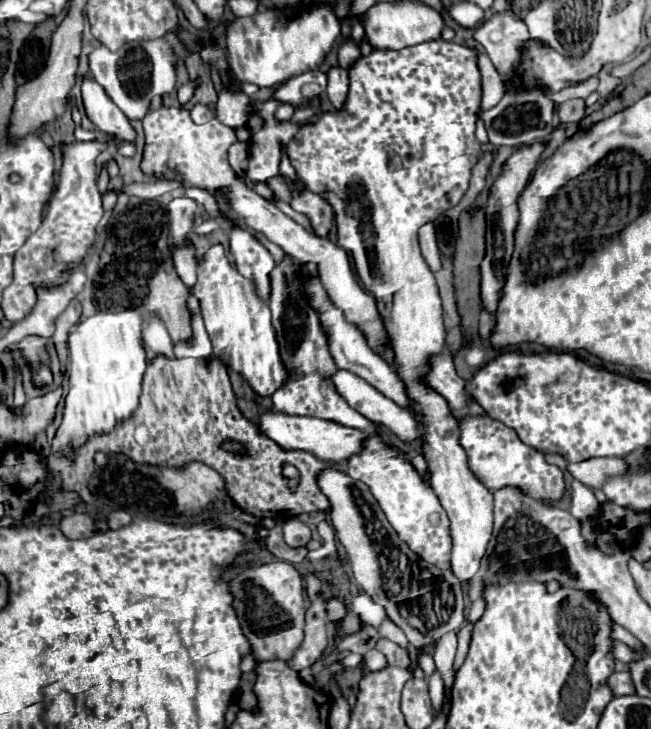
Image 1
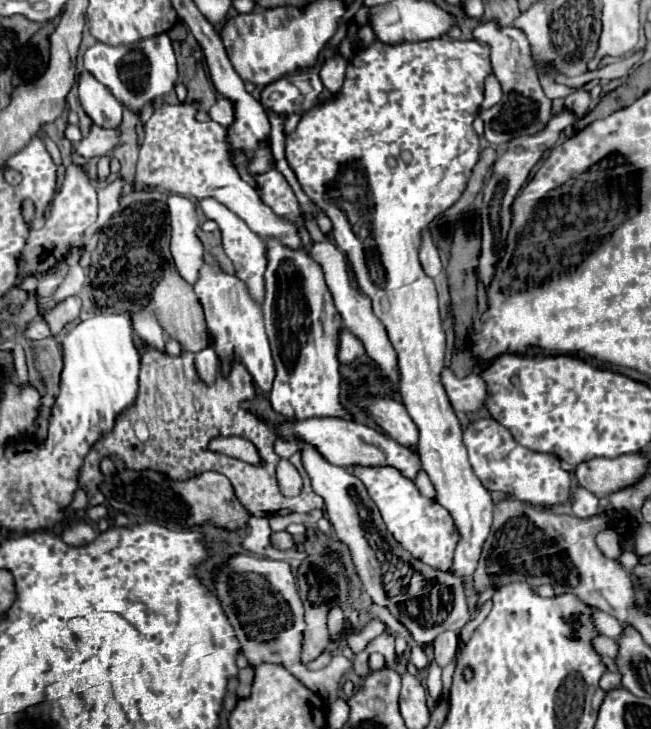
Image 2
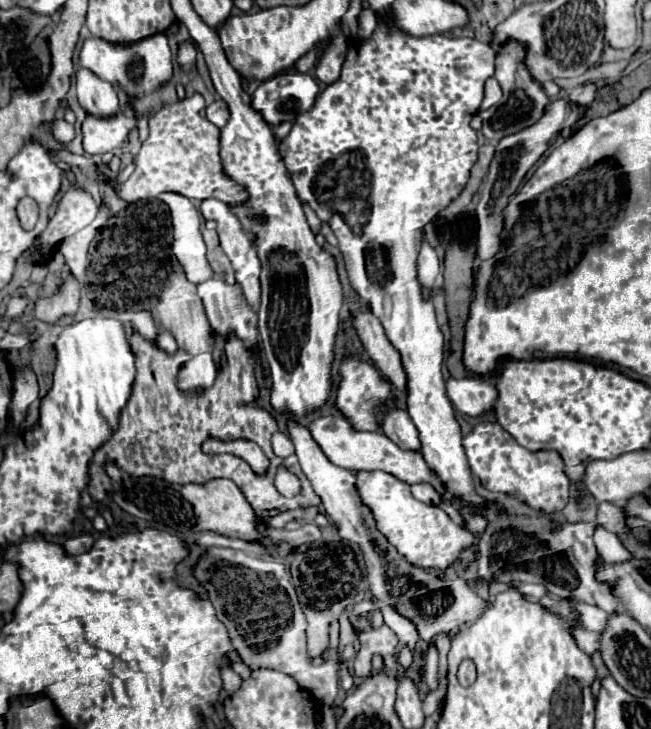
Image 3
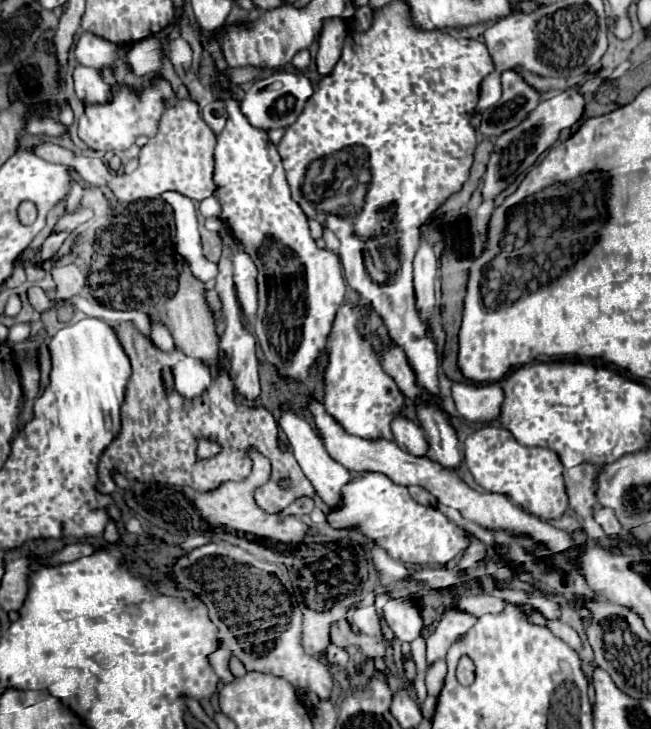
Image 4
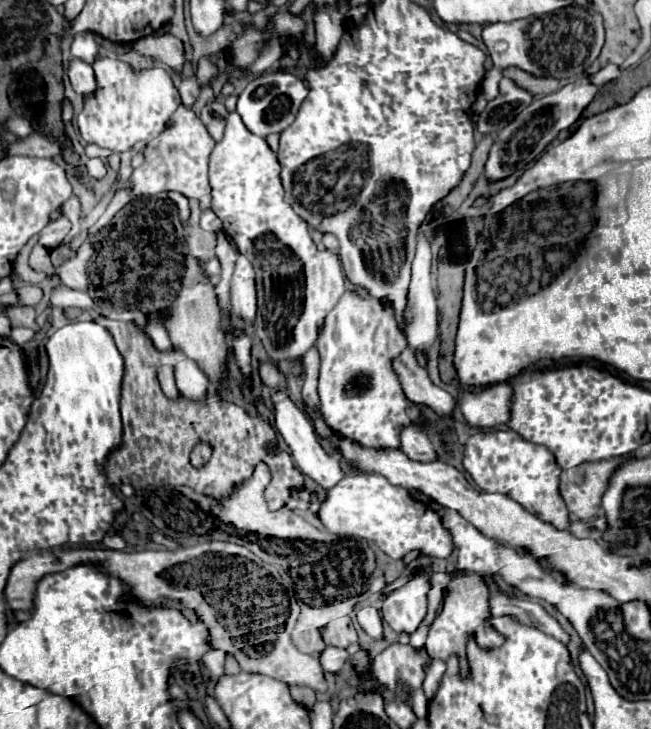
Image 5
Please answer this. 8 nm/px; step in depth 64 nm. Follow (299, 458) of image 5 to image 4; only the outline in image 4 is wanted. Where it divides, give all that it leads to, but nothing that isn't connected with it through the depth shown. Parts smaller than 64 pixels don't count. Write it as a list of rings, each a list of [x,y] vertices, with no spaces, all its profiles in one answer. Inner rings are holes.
[[[284,412],[282,418],[280,418],[280,426],[282,426],[284,434],[286,434],[286,440],[288,440],[290,448],[292,448],[292,452],[294,452],[294,456],[296,456],[302,472],[312,482],[316,494],[324,500],[324,504],[330,510],[332,508],[340,508],[342,506],[342,488],[344,488],[344,484],[348,484],[348,480],[352,480],[352,474],[344,466],[340,466],[338,462],[334,462],[328,456],[328,452],[326,452],[322,440],[318,438],[316,430],[304,418],[296,416],[294,412]]]

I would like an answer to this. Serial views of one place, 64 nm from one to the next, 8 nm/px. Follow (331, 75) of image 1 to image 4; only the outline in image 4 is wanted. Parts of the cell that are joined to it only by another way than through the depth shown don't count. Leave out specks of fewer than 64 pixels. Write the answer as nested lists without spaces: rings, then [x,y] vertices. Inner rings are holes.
[[[330,18],[324,22],[324,30],[320,34],[320,50],[316,54],[316,68],[320,76],[328,76],[328,72],[332,72],[336,66],[336,60],[340,60],[344,38],[346,26],[342,18]]]

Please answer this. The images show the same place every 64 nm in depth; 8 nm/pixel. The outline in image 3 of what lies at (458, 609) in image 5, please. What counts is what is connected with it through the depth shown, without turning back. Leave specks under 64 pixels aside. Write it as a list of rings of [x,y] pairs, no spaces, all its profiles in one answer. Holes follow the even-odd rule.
[[[430,646],[428,656],[426,656],[426,684],[430,692],[438,688],[438,652],[434,646]]]

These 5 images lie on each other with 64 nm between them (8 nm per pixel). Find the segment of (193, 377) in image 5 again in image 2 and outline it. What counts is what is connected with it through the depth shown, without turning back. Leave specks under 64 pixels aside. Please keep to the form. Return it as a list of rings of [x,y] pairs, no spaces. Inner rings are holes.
[[[206,346],[204,350],[196,352],[196,370],[204,382],[214,382],[218,372],[218,358],[212,346]]]

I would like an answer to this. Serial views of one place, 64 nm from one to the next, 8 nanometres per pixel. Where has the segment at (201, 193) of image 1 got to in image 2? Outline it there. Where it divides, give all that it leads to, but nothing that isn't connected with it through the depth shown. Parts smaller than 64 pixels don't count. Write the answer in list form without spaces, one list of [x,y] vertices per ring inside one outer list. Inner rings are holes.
[[[202,198],[198,200],[202,212],[206,214],[206,218],[218,222],[220,230],[222,230],[222,242],[224,242],[224,250],[228,254],[228,258],[234,262],[236,268],[236,276],[240,280],[246,282],[248,292],[252,296],[252,300],[256,302],[264,302],[264,268],[268,266],[268,256],[266,256],[266,246],[262,242],[262,238],[258,234],[254,234],[244,220],[240,220],[236,214],[232,214],[224,204],[220,204],[218,200],[212,198]]]

